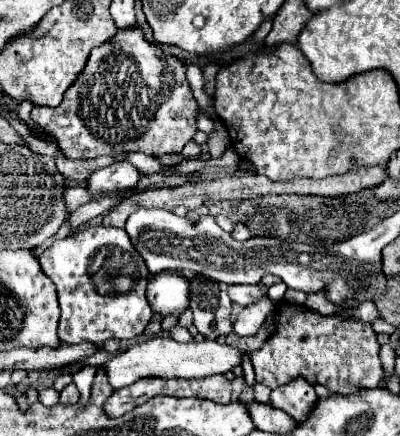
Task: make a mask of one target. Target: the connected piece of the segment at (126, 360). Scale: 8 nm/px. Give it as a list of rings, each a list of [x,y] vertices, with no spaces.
[[[152,337],[146,341],[140,341],[126,349],[120,355],[114,355],[110,361],[100,365],[100,369],[106,371],[108,383],[112,391],[118,391],[122,387],[128,387],[144,377],[160,377],[160,379],[200,379],[210,375],[224,375],[238,367],[242,363],[244,351],[230,347],[226,343],[218,341],[190,341],[190,343],[178,343],[170,337]]]

